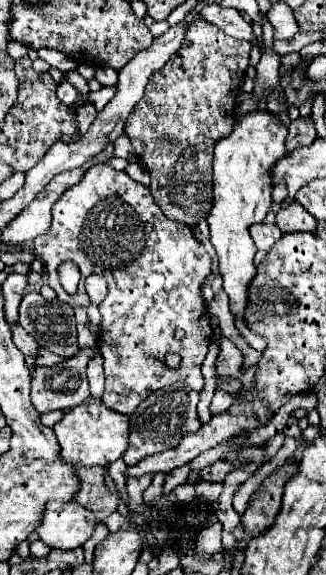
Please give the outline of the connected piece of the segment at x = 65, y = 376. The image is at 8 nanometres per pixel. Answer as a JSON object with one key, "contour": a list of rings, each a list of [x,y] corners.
{"contour":[[[82,349],[72,359],[64,359],[62,363],[56,363],[52,367],[34,365],[30,369],[32,405],[36,407],[38,413],[46,413],[46,411],[54,411],[54,409],[72,409],[90,397],[90,389],[88,389],[88,381],[86,381],[86,365],[94,353],[96,353],[96,349]]]}

